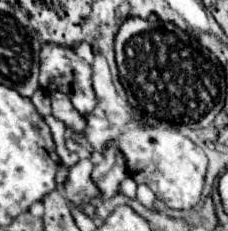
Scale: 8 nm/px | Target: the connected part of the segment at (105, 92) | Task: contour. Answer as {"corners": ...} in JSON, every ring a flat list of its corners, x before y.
{"corners":[[97,51,93,61,93,89,97,93,97,107,87,117,85,137,89,145,103,153,111,143,115,143,125,155,127,171,137,185,147,185,157,195,157,199,171,209,193,209,201,199,205,183,207,157,203,149,169,127,147,127,147,123,133,119,131,105,119,99,111,83,109,65]]}

